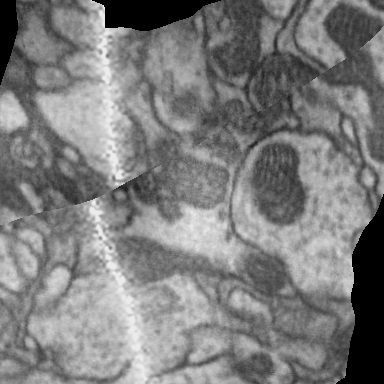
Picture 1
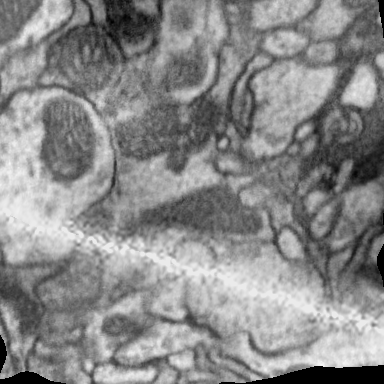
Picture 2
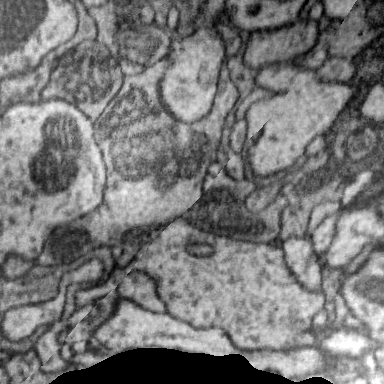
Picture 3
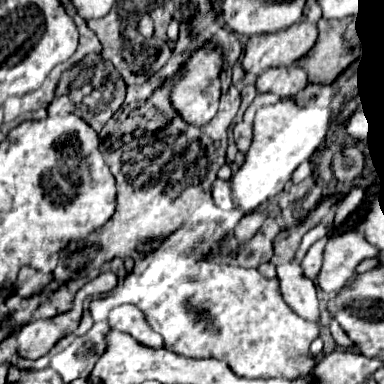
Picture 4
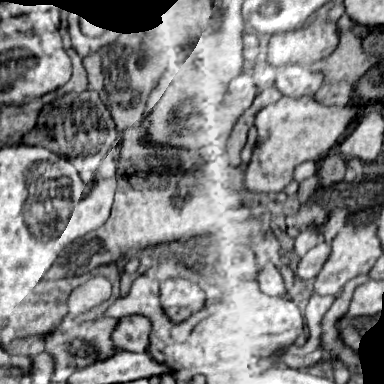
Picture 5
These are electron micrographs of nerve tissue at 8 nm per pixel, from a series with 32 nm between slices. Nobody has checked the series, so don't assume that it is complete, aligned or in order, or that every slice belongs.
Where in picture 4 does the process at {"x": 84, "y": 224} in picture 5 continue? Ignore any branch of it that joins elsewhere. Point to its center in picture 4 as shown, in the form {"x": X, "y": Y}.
{"x": 35, "y": 209}

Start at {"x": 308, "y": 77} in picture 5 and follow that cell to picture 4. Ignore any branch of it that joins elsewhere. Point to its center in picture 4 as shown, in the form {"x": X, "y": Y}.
{"x": 286, "y": 82}

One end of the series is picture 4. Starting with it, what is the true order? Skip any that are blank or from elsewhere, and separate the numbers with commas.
4, 3, 1, 2, 5

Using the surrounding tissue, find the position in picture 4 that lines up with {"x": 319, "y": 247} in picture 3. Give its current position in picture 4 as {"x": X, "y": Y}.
{"x": 313, "y": 271}

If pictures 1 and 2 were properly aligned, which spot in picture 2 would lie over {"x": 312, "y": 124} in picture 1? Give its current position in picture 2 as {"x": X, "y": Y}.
{"x": 28, "y": 83}

